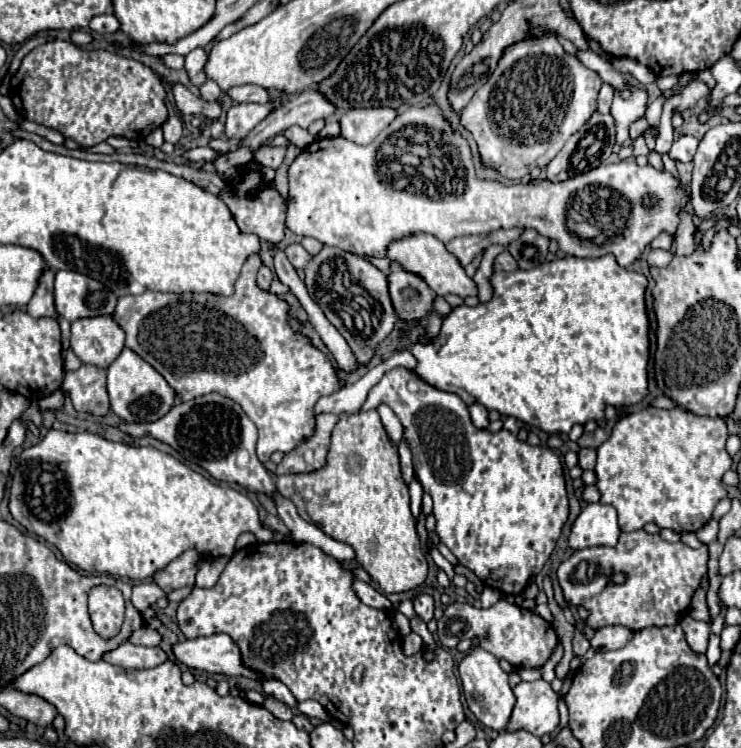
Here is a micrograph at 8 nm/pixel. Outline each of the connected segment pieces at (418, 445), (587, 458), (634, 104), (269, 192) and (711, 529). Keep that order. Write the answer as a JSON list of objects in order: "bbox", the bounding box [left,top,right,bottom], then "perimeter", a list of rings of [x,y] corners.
[{"bbox":[363,367,569,595],"perimeter":[[[395,367],[381,377],[381,381],[369,391],[363,411],[377,409],[381,403],[387,403],[405,427],[417,479],[433,497],[433,513],[437,519],[435,533],[439,539],[449,547],[457,561],[471,569],[487,587],[507,595],[521,595],[531,577],[543,569],[553,553],[569,517],[569,501],[559,457],[547,447],[533,447],[519,441],[505,429],[497,433],[477,429],[471,423],[467,405],[455,393],[445,393],[429,385],[405,367]]]},{"bbox":[579,449,597,469],"perimeter":[[[581,449],[579,451],[579,467],[581,469],[593,469],[595,467],[595,459],[597,459],[597,451],[595,449]]]},{"bbox":[611,83,647,143],"perimeter":[[[627,83],[629,87],[629,97],[623,99],[617,91],[611,103],[611,115],[615,119],[615,141],[623,143],[629,137],[629,125],[633,121],[639,121],[645,117],[647,111],[647,91],[645,89],[637,89],[631,83]]]},{"bbox":[219,183,289,243],"perimeter":[[[273,183],[263,185],[251,197],[239,197],[231,187],[219,197],[229,207],[239,231],[253,233],[267,243],[279,243],[285,237],[289,199],[283,199]]]},{"bbox":[696,519,719,544],"perimeter":[[[711,519],[699,531],[696,532],[698,539],[704,543],[709,544],[716,540],[719,531],[718,521]]]}]

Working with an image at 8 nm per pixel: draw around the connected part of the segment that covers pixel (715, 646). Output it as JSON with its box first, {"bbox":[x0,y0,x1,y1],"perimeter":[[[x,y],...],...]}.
{"bbox":[707,635,721,667],"perimeter":[[[711,635],[711,639],[709,639],[709,649],[707,649],[707,659],[709,659],[709,663],[711,663],[711,667],[719,661],[719,657],[721,657],[721,649],[719,649],[719,637],[717,635]]]}

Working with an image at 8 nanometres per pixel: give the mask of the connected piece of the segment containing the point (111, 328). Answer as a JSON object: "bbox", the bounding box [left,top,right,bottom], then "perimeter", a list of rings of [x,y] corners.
{"bbox":[71,315,125,369],"perimeter":[[[111,315],[71,323],[71,351],[81,363],[107,369],[123,351],[125,333]]]}

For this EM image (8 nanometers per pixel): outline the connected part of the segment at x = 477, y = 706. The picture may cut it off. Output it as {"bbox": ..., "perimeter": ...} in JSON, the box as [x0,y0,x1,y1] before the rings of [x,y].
{"bbox":[459,649,515,731],"perimeter":[[[473,649],[459,665],[459,677],[463,681],[463,691],[473,715],[489,729],[503,731],[509,723],[511,711],[515,707],[515,695],[507,683],[507,673],[499,667],[499,659],[483,649]]]}

